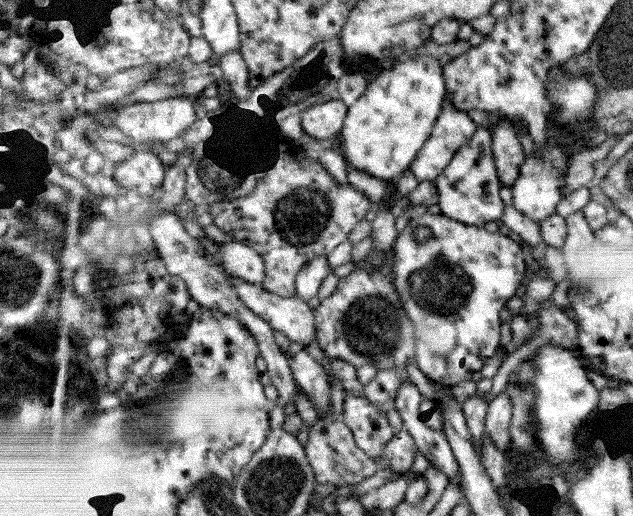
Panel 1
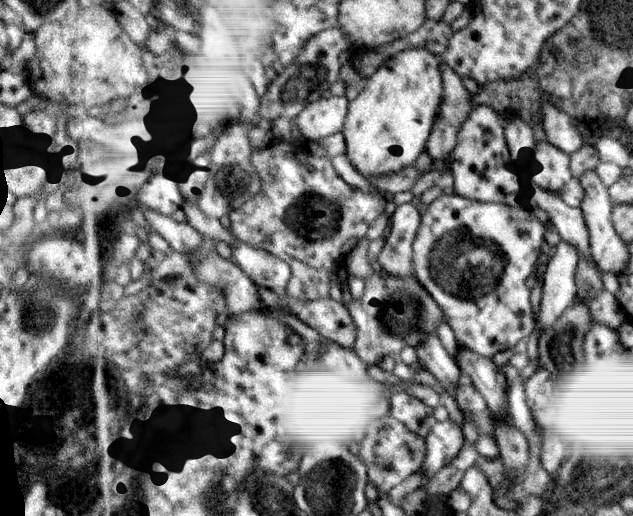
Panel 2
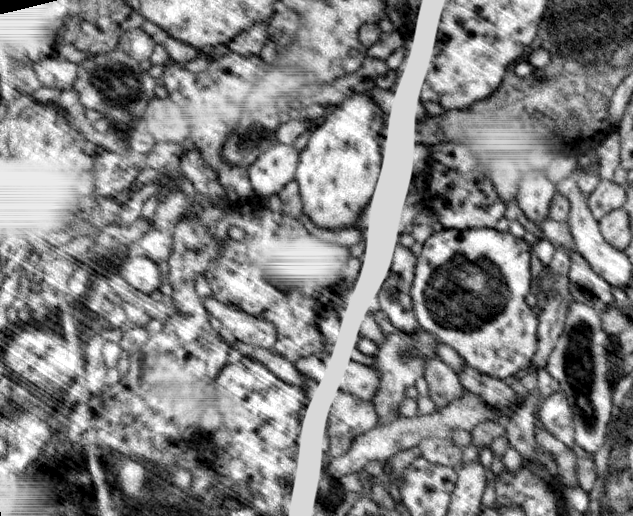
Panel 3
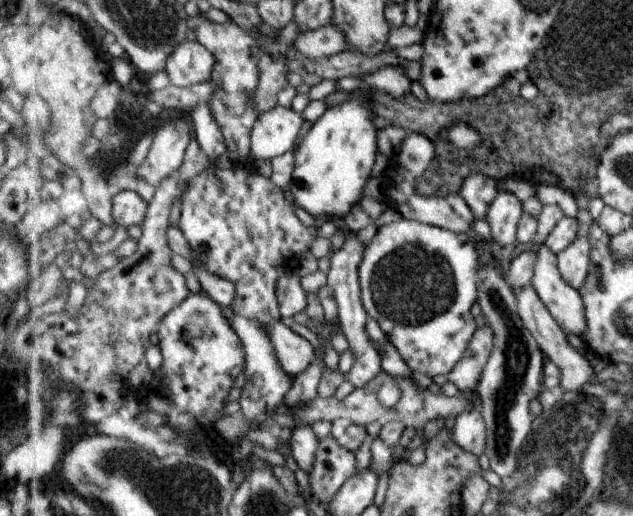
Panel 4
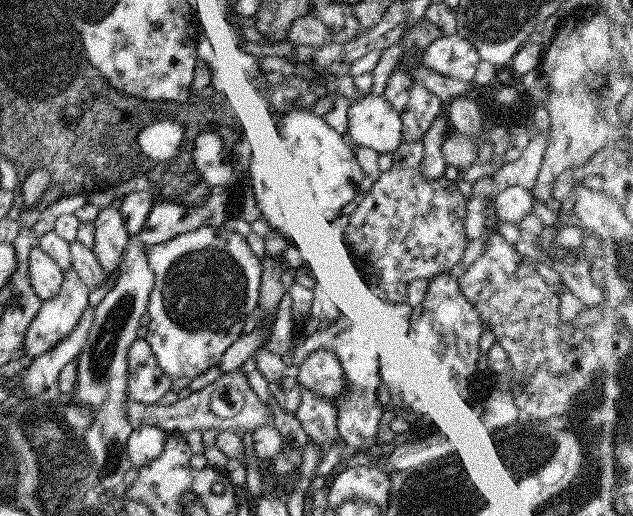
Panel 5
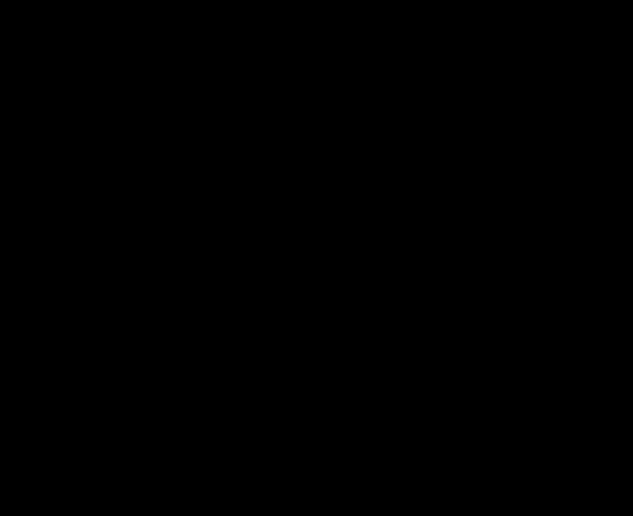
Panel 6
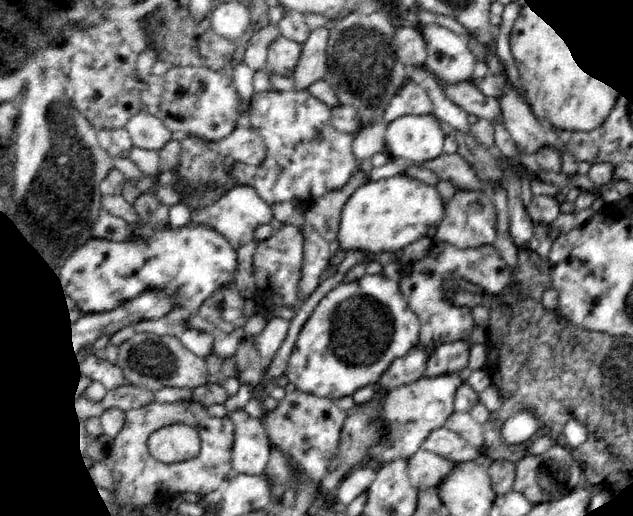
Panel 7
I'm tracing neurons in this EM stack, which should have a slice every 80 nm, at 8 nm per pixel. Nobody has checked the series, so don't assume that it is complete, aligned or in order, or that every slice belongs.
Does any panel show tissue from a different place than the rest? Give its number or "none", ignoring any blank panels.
none

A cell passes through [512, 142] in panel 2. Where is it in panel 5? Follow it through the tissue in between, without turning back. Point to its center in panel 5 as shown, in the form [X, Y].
[134, 206]

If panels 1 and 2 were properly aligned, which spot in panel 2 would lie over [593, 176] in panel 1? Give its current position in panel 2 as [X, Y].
[600, 133]

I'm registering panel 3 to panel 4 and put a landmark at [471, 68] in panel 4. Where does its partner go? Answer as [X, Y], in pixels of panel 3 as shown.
[476, 67]

